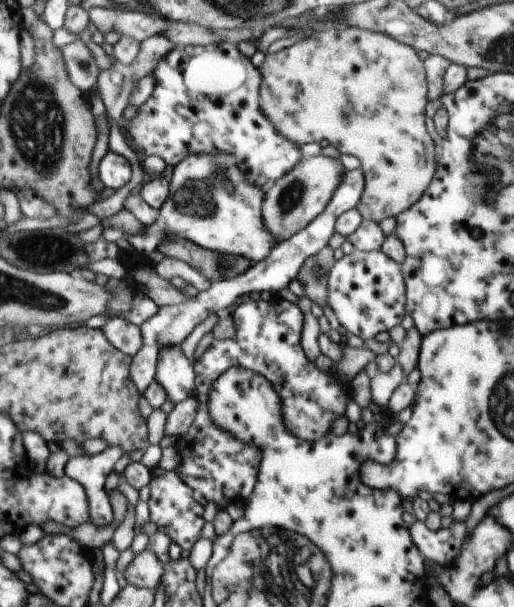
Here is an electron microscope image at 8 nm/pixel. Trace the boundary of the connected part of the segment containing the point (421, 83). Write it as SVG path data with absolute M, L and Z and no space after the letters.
M347 27L343 30L339 28L325 28L319 32L313 32L311 36L298 39L295 44L287 48L276 51L275 53L265 53L264 60L259 65L259 74L262 77L262 84L259 86L259 108L265 114L265 118L273 123L275 130L287 138L289 142L293 142L295 146L315 145L326 140L329 145L336 148L340 153L351 154L359 160L359 169L362 172L364 185L359 197L359 202L356 204L356 211L362 219L378 223L385 218L395 218L399 213L410 208L423 192L433 174L435 174L435 145L431 140L427 129L425 128L425 105L427 104L427 84L426 72L423 72L424 62L419 60L419 56L415 54L412 46L397 42L395 39L389 38L384 34L363 30L359 27Z

